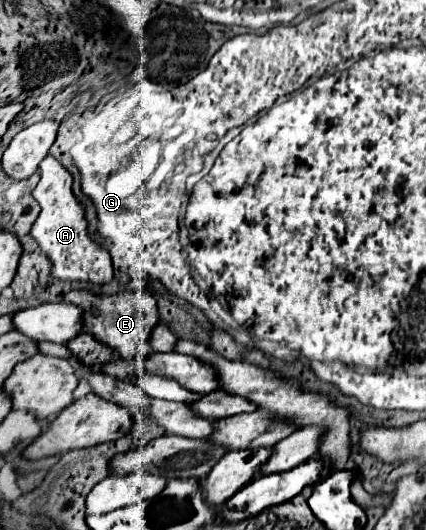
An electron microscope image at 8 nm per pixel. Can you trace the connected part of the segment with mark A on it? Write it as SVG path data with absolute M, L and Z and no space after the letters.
M45 156L41 160L39 172L41 172L41 180L33 190L33 198L41 206L41 212L31 226L31 236L51 262L51 278L65 282L79 280L91 284L111 282L113 278L111 258L103 248L99 248L87 236L87 222L83 218L83 208L79 206L79 202L71 192L71 184L73 184L71 174L53 156Z

